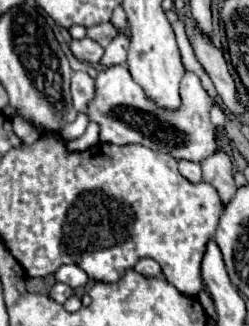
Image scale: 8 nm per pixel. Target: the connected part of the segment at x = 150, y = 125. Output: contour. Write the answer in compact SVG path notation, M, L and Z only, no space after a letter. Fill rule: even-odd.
M110 66L98 72L94 78L96 94L88 102L86 116L90 122L100 126L100 142L106 144L142 144L150 150L164 152L174 156L176 160L202 162L208 156L218 152L214 140L214 126L210 122L212 100L202 88L196 74L184 74L180 82L180 98L182 104L176 110L160 108L154 100L150 100L144 90L132 80L126 66Z

